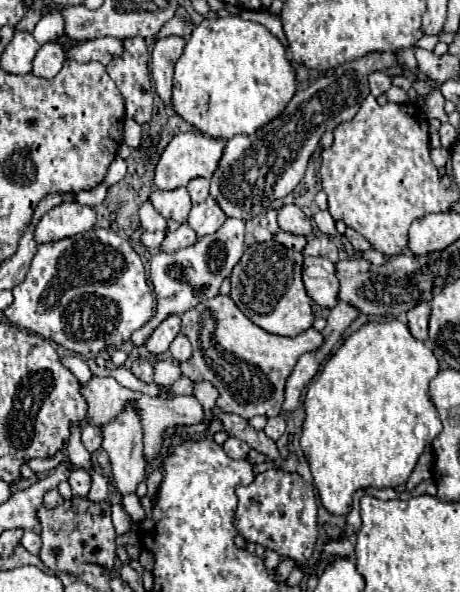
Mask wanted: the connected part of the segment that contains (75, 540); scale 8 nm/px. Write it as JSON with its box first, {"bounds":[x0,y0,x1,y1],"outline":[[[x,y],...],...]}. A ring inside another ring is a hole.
{"bounds":[40,498,116,576],"outline":[[[70,498],[64,500],[58,508],[50,510],[46,506],[40,508],[40,522],[42,522],[42,550],[40,550],[40,560],[44,562],[46,568],[50,568],[52,572],[68,572],[74,576],[82,576],[86,572],[90,574],[110,574],[114,568],[114,560],[116,560],[116,532],[112,526],[112,518],[110,518],[110,504],[94,504],[88,498]]]}

